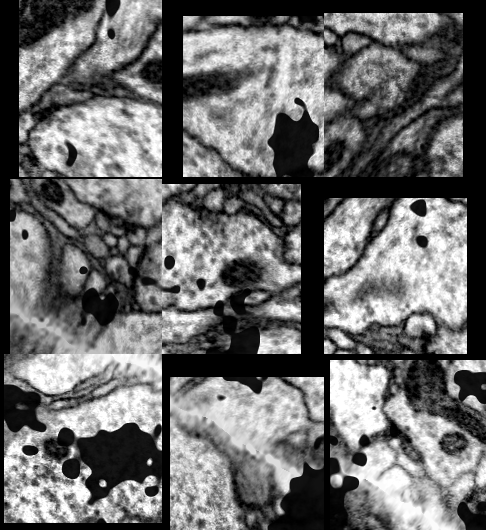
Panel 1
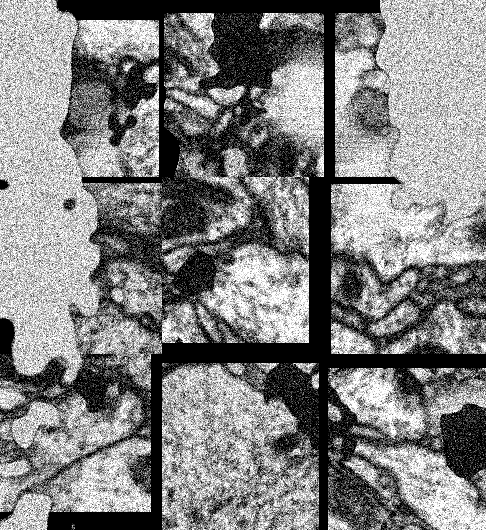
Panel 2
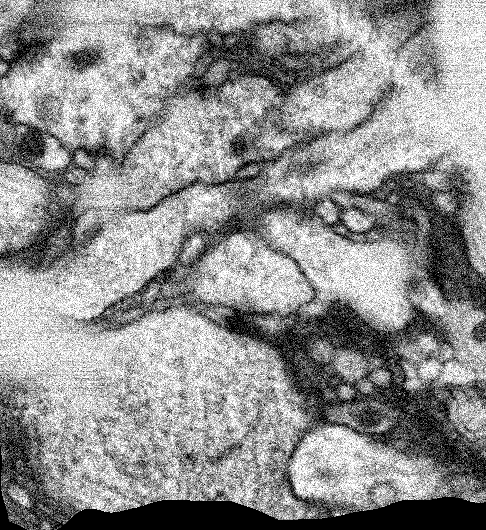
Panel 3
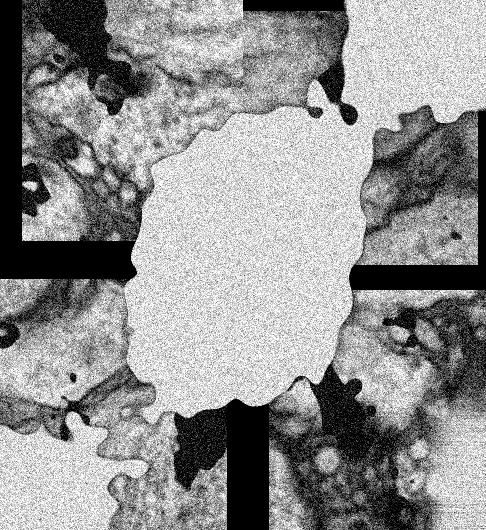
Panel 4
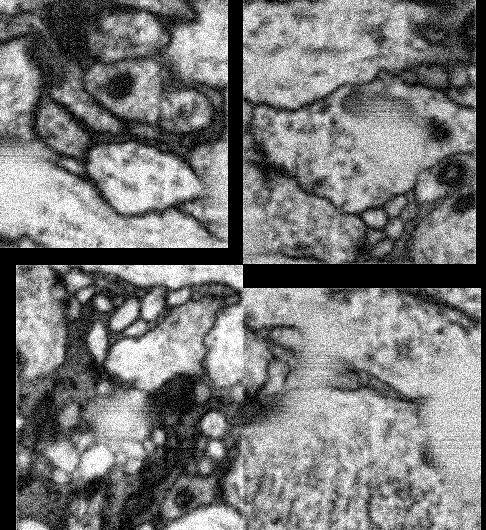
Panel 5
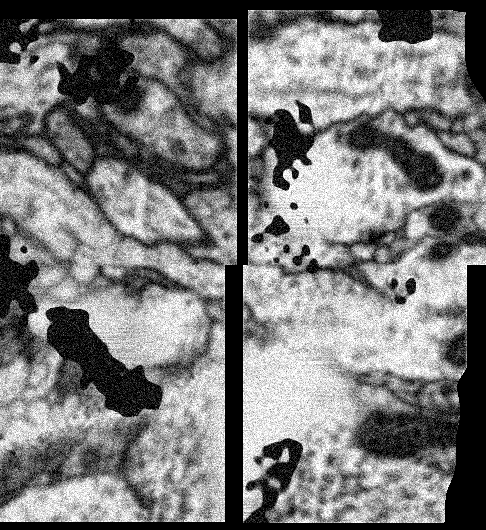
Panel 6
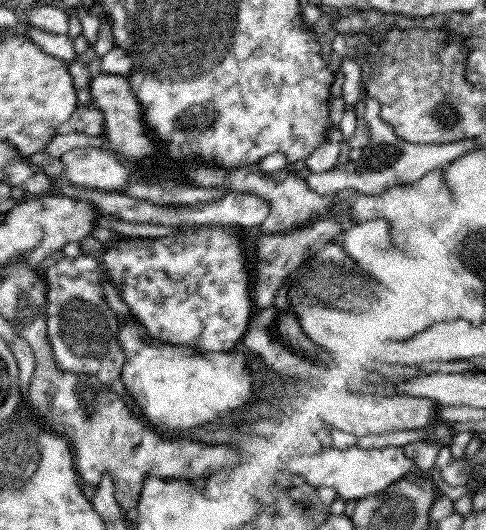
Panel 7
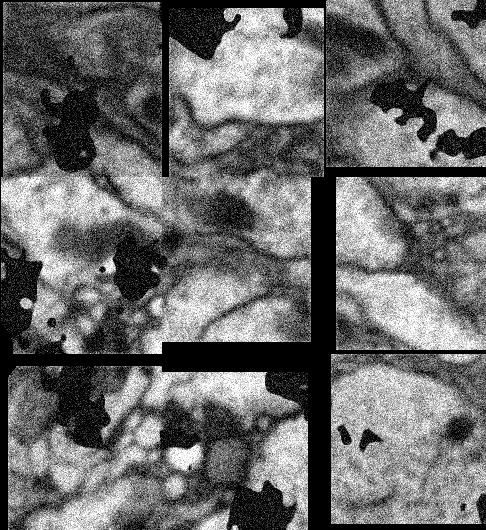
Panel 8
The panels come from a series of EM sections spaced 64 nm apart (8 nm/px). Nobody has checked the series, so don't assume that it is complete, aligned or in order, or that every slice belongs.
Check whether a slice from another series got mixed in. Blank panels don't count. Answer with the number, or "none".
7

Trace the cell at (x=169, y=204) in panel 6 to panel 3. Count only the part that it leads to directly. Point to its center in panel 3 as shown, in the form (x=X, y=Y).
(x=342, y=99)

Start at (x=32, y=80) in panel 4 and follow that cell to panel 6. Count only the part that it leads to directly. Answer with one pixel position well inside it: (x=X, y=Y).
(x=459, y=143)

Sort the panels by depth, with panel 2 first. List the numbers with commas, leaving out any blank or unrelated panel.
2, 8, 1, 3, 4, 5, 6

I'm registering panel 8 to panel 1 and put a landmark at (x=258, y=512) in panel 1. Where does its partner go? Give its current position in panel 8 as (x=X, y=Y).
(x=218, y=487)

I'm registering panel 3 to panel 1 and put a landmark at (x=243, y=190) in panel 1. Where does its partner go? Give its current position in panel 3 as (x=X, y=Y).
(x=247, y=54)

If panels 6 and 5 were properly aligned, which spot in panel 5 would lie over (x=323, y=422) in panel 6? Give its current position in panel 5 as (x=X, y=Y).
(x=397, y=444)

